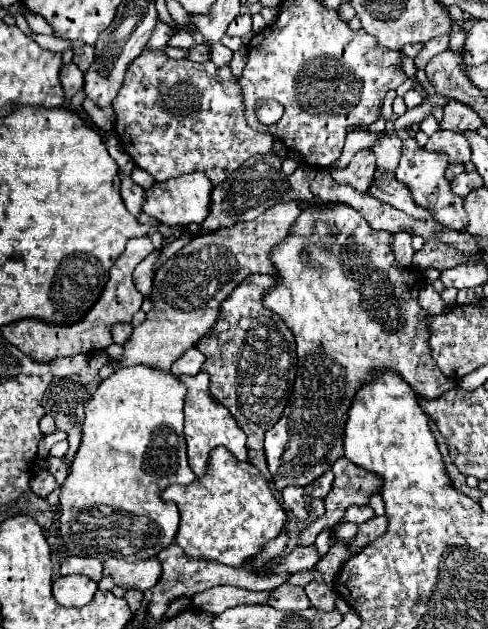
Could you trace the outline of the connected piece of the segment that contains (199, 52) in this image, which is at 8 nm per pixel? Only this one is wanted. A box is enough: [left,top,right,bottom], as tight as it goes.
[188,44,210,62]

